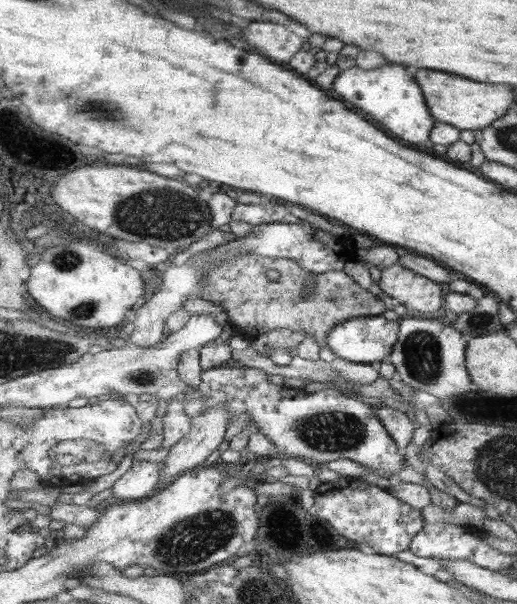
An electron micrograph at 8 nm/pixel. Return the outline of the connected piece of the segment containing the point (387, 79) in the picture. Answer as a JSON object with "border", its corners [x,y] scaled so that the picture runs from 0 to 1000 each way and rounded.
{"border":[[[747,108],[723,118],[708,118],[698,111],[673,113],[650,129],[646,149],[654,164],[700,180],[723,200],[739,204],[743,217],[779,237],[816,240],[834,233],[834,217],[847,200],[839,197],[807,131],[785,121],[781,108]]]}

